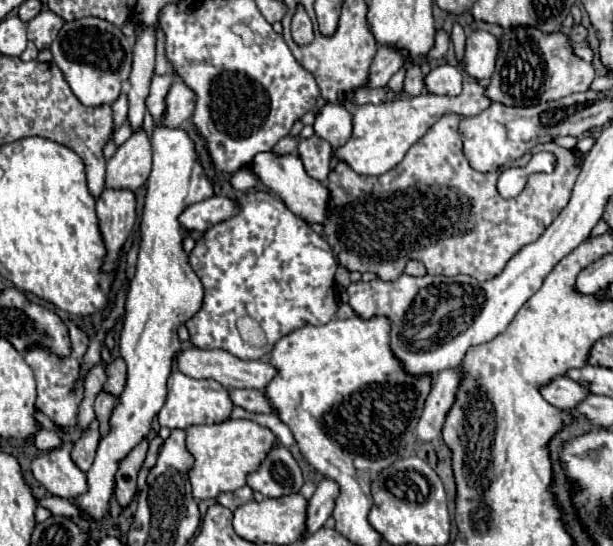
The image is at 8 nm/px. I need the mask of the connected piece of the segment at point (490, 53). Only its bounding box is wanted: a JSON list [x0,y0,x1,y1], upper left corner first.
[463,29,499,79]

